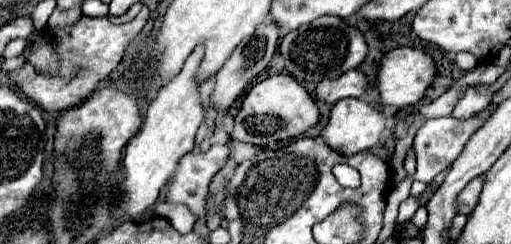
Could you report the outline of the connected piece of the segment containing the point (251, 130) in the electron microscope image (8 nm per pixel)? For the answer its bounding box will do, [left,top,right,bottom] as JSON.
[231,73,319,147]

